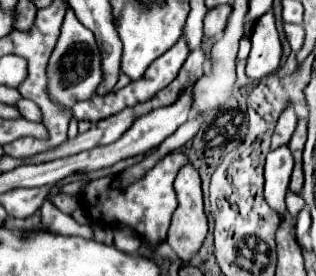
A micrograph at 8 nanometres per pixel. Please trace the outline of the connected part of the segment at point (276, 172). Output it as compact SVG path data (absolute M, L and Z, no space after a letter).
M288 145L278 147L278 149L272 149L268 153L268 157L266 157L264 199L280 215L286 211L284 195L288 191L292 167L294 167L294 159L292 159L292 153L288 151Z

